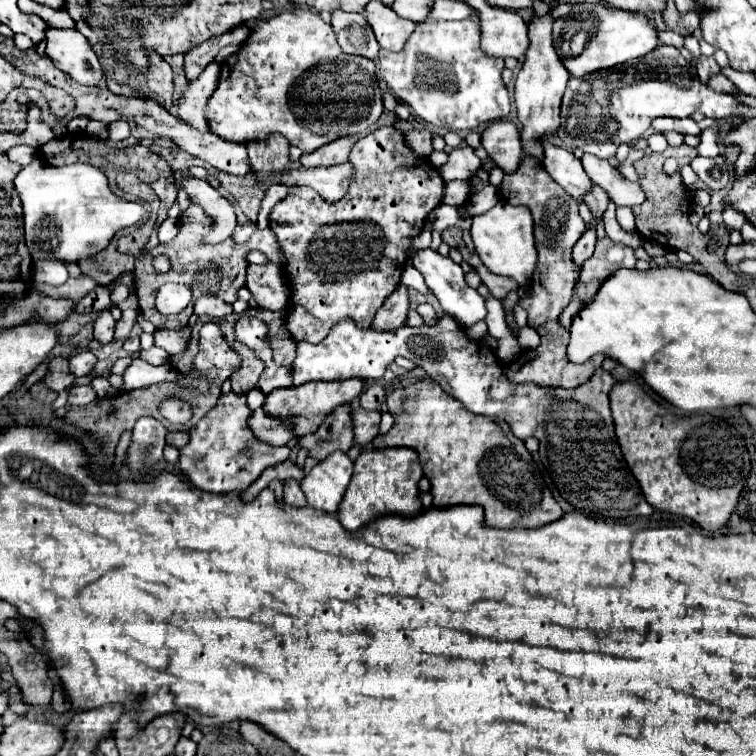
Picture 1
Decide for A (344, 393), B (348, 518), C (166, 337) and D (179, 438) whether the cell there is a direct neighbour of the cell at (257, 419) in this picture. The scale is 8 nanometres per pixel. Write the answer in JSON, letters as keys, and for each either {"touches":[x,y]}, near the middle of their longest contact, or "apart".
{"A":{"touches":[274,418]},"B":"apart","C":"apart","D":"apart"}

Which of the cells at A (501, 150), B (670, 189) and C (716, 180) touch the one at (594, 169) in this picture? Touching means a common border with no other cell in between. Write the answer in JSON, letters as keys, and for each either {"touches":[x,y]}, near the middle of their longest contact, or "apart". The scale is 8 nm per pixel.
{"A":"apart","B":{"touches":[644,194]},"C":"apart"}

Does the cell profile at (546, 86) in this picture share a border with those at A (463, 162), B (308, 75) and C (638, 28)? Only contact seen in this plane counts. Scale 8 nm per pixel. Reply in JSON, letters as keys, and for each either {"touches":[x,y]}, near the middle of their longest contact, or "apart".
{"A":"apart","B":"apart","C":{"touches":[557,52]}}

